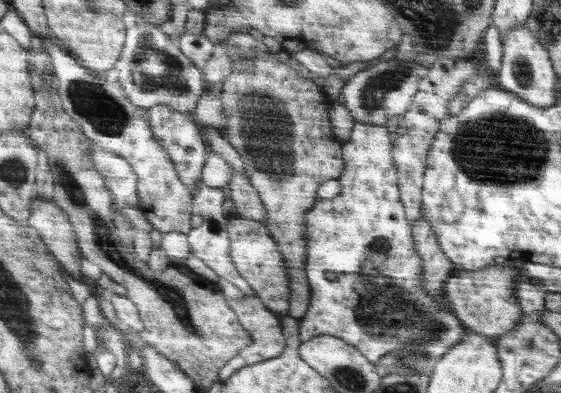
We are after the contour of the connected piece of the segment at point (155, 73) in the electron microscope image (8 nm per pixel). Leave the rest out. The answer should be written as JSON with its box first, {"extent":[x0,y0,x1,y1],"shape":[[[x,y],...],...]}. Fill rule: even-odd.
{"extent":[118,20,206,114],"shape":[[[138,20],[135,27],[130,27],[128,44],[118,62],[120,82],[128,98],[142,108],[151,109],[165,104],[182,114],[193,113],[201,94],[206,92],[206,82],[203,81],[202,70],[184,54],[178,52],[176,40],[172,40],[164,28],[154,23]]]}

